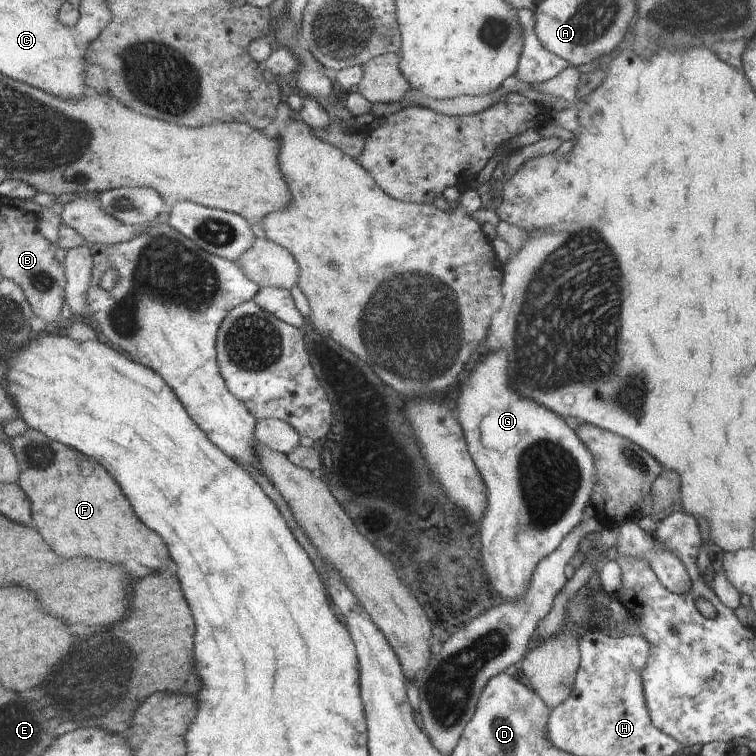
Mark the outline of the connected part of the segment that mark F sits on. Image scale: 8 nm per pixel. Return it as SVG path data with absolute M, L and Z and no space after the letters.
M33 428L13 438L11 445L21 469L18 485L31 498L37 528L57 554L65 558L87 556L115 564L141 560L153 572L169 570L167 544L137 518L119 484L97 460Z

